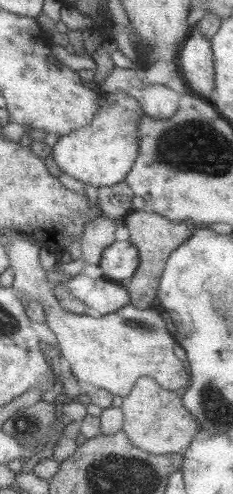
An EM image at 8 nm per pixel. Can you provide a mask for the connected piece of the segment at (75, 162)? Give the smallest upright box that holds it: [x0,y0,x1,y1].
[51,90,144,187]

